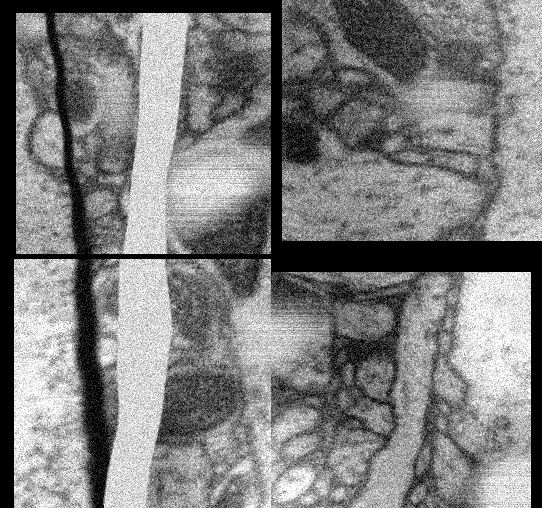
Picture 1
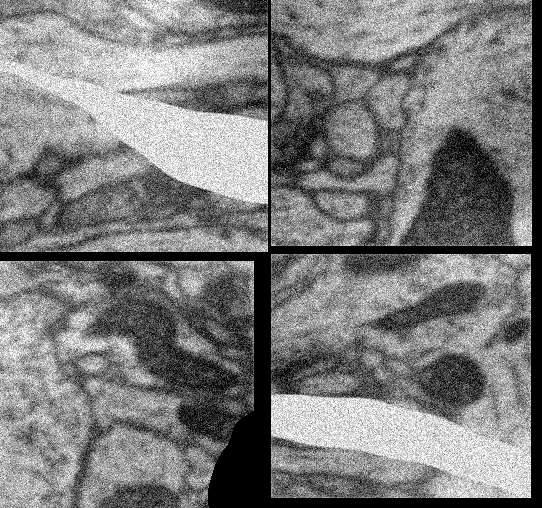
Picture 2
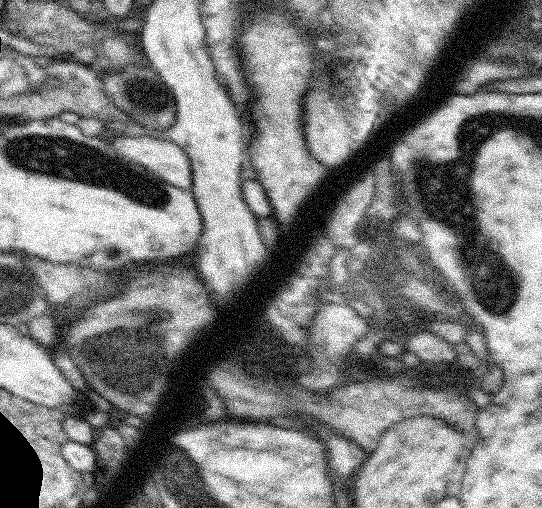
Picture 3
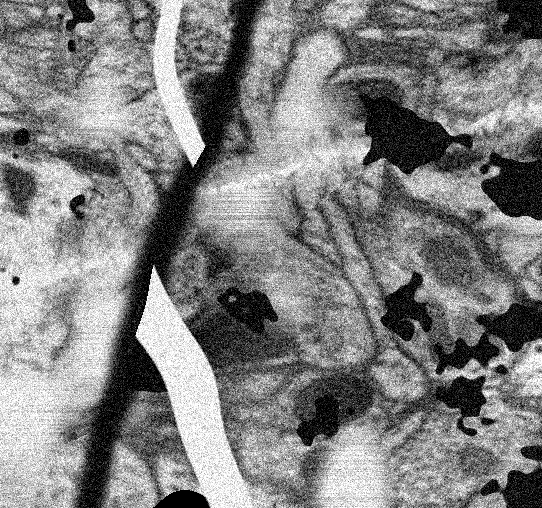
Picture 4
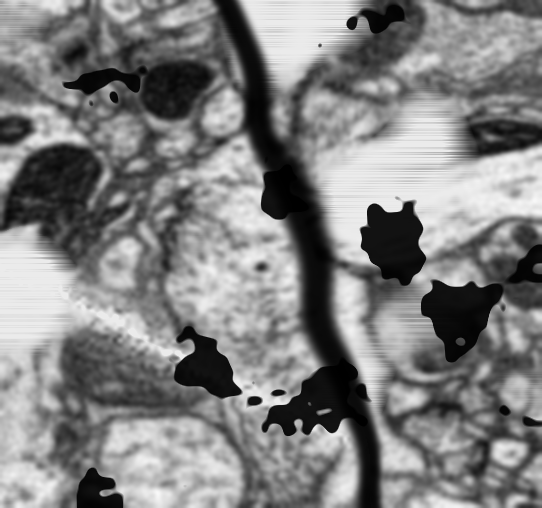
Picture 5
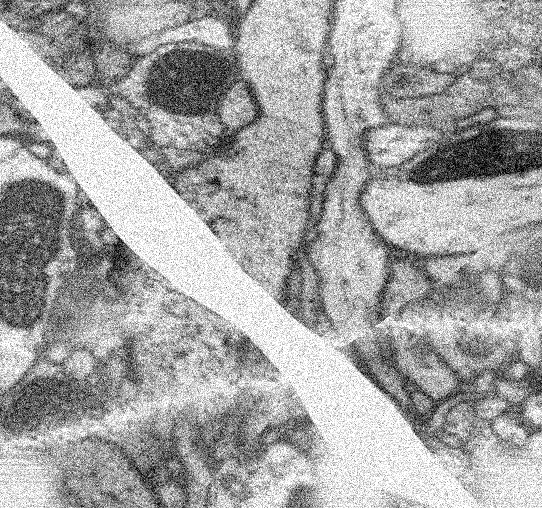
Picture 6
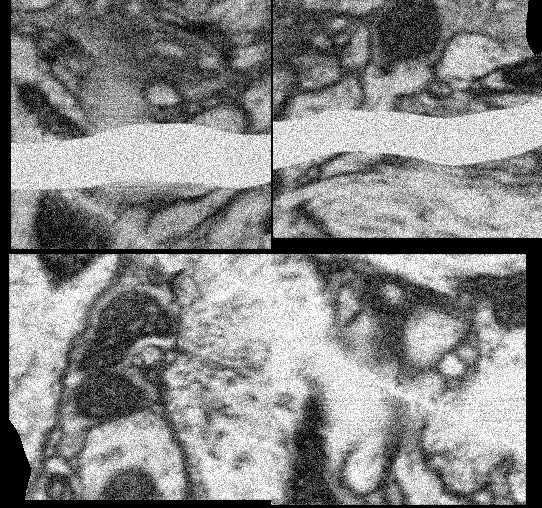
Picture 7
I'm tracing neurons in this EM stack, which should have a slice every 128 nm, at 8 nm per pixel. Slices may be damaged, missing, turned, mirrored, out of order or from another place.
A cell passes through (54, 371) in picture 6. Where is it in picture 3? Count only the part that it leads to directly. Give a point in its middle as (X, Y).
(435, 389)

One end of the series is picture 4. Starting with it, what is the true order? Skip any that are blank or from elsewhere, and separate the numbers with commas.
4, 3, 6, 5, 1, 7, 2

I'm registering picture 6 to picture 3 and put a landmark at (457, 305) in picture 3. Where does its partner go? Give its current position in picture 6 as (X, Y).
(52, 321)

